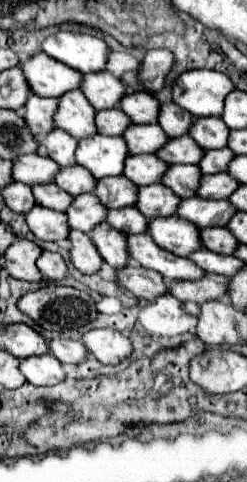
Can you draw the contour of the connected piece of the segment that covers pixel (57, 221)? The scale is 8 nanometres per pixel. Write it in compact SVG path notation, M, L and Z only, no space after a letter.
M35 205L25 213L25 221L31 229L31 233L41 241L61 241L67 239L69 225L65 213Z

